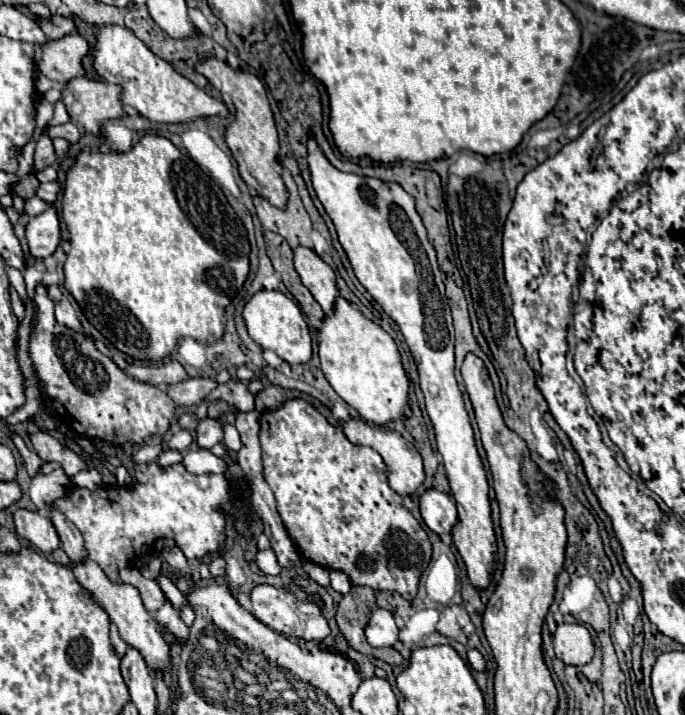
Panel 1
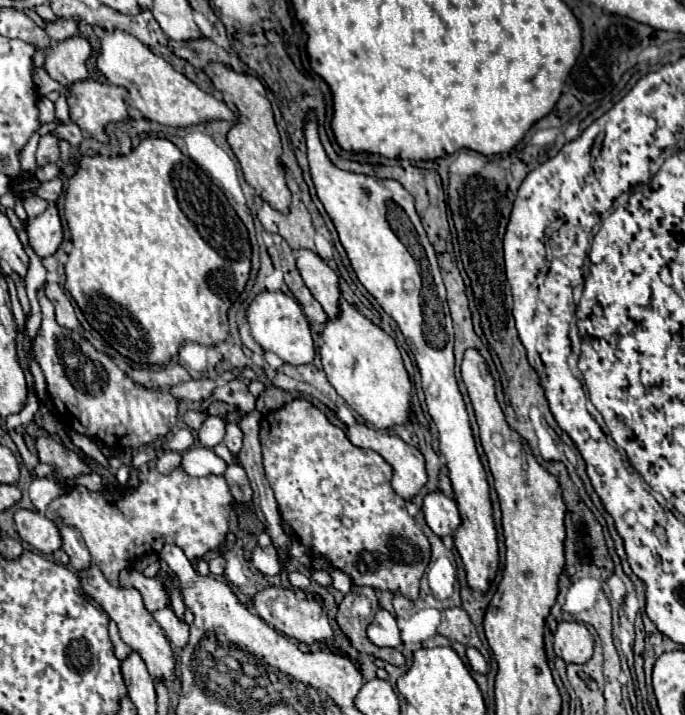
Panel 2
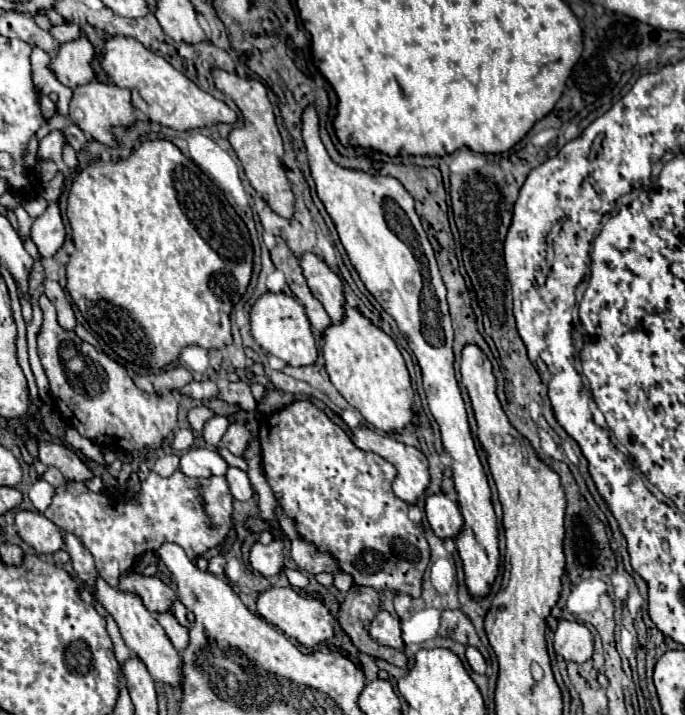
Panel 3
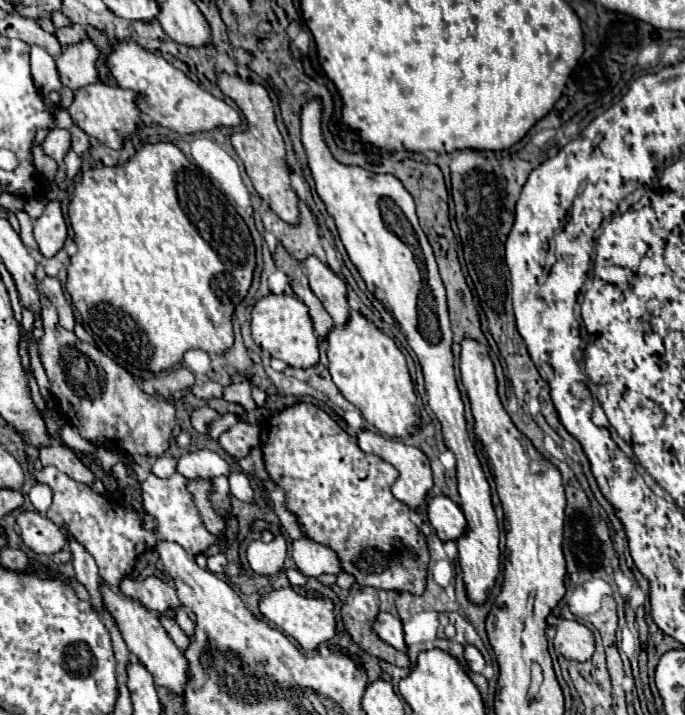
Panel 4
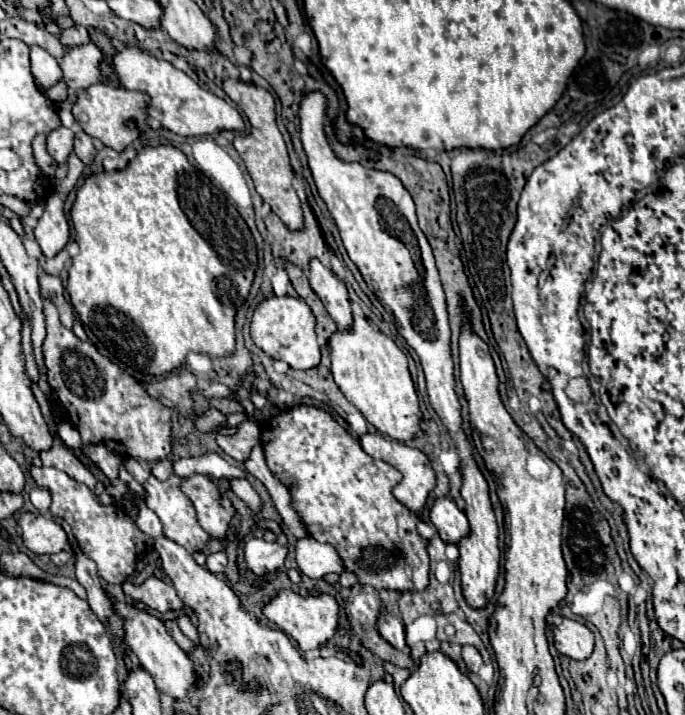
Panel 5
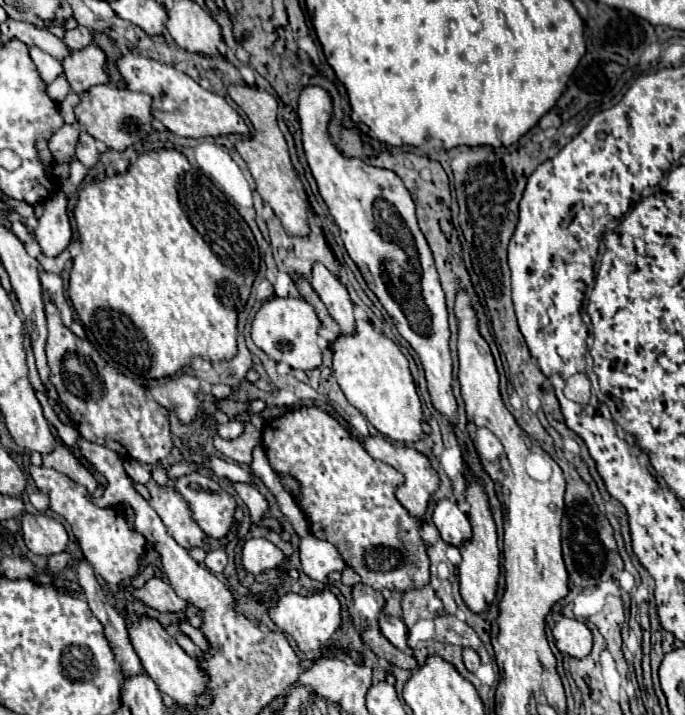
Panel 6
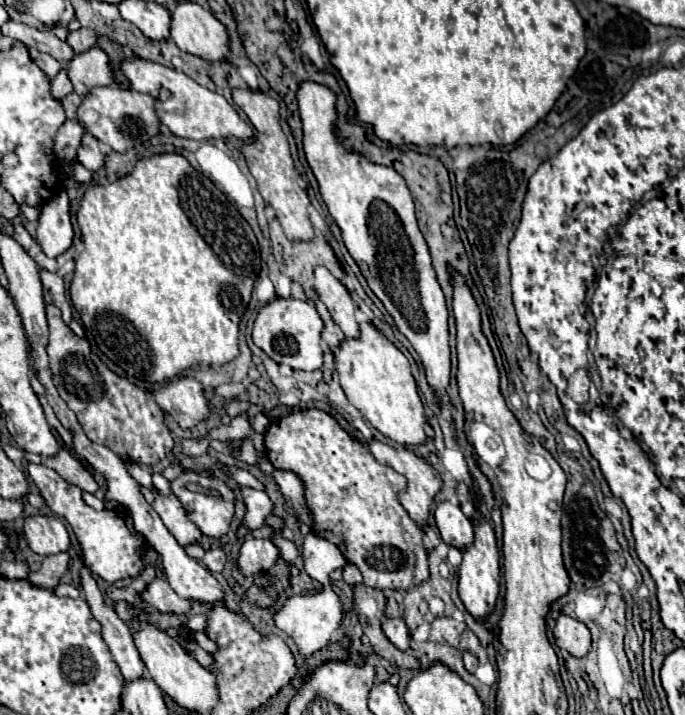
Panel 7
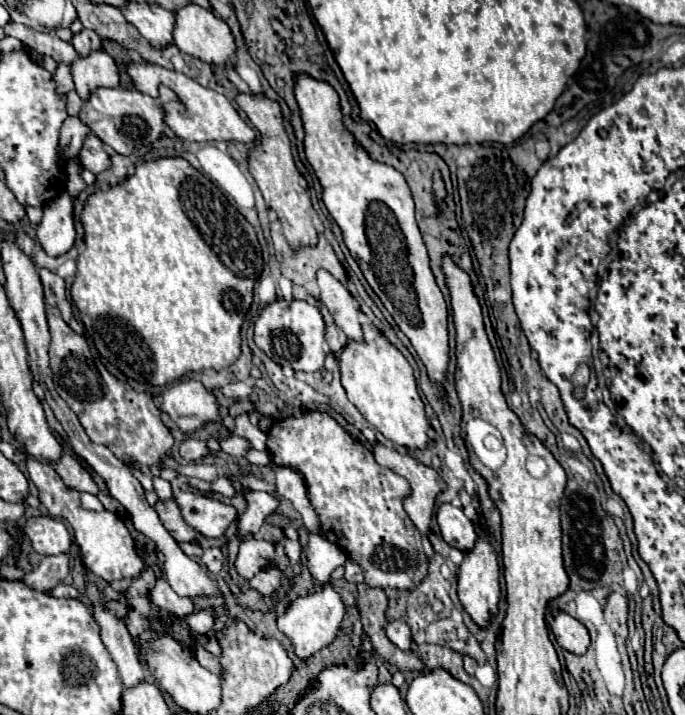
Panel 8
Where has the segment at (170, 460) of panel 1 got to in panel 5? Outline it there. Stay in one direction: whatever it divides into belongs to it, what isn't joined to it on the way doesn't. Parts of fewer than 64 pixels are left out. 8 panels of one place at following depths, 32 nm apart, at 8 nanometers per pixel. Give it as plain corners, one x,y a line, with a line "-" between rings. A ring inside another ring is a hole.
164,458
164,460
158,460
152,464
152,474
158,478
158,480
168,480
172,476
172,466
174,462
170,458

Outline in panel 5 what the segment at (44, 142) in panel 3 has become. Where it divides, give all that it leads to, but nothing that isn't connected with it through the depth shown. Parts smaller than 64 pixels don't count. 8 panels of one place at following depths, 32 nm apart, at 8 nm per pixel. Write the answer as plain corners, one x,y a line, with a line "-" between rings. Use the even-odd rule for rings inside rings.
56,128
46,138
46,150
58,164
64,164
68,154
72,152
72,142
74,132
70,128

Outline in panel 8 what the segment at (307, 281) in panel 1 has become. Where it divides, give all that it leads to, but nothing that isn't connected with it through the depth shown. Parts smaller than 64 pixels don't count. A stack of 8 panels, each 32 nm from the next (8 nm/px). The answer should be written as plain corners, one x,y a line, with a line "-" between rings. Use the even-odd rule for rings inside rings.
322,268
316,272
316,284
320,288
320,300
332,314
336,326
350,340
362,340
362,328
358,322
358,302
350,296
346,286

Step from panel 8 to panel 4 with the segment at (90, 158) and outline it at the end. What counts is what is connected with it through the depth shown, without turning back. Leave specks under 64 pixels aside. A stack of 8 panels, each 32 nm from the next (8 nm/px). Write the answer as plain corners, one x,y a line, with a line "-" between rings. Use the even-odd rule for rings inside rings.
74,124
70,130
70,140
72,140
72,150
78,154
78,156
82,156
88,148
90,148
90,138

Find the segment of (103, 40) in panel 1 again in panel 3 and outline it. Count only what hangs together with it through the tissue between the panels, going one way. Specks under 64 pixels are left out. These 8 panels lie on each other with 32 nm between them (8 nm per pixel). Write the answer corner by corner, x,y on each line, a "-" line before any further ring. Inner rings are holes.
120,34
106,36
100,66
116,86
128,88
132,92
132,106
144,112
152,122
180,132
212,126
216,122
236,122
234,110
230,110
222,100
216,100
212,94
200,90
192,80
188,80
162,56
156,56
154,52
144,48
136,38

